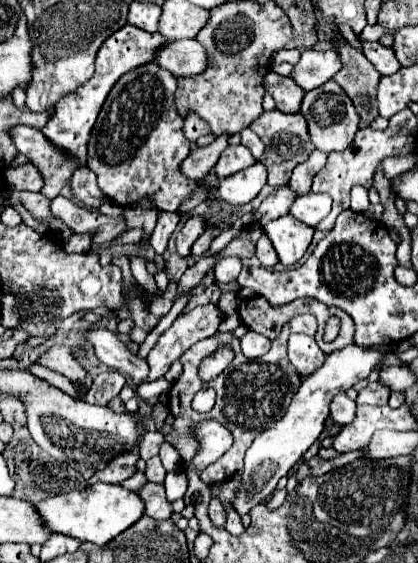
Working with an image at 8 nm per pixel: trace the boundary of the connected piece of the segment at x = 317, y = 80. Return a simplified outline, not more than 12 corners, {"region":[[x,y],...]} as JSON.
{"region":[[307,49],[293,69],[303,91],[331,81],[343,63],[335,49]]}

